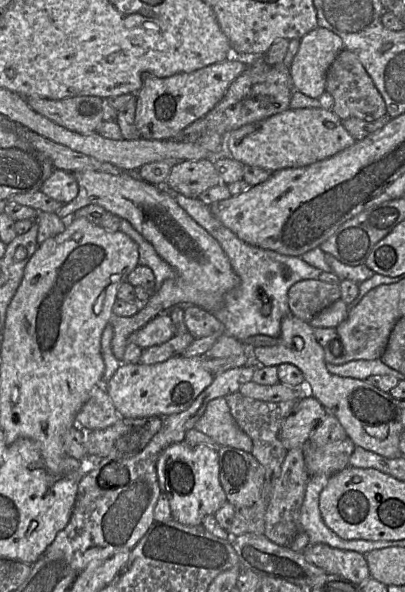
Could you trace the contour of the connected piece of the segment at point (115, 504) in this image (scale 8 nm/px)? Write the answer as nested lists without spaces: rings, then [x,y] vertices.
[[[236,367],[215,376],[188,409],[163,419],[160,431],[140,453],[131,458],[103,458],[82,475],[69,523],[57,533],[43,556],[62,558],[79,573],[93,561],[132,550],[155,521],[154,508],[161,494],[156,464],[161,453],[171,444],[184,441],[186,432],[194,428],[211,400],[238,392],[244,383],[250,382],[256,368]]]

